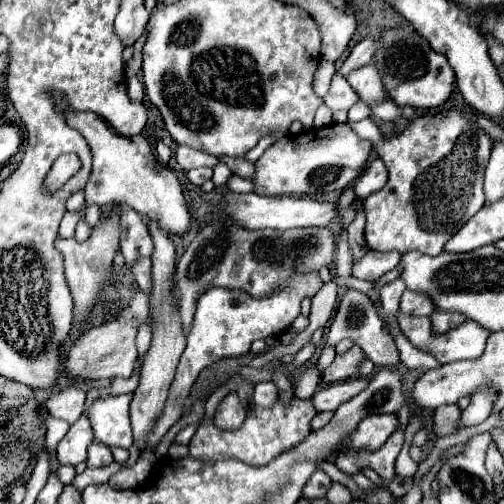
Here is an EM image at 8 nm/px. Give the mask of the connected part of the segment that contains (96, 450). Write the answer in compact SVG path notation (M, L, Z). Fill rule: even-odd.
M92 442L92 444L88 446L88 460L86 460L86 464L88 464L90 468L110 466L112 462L114 462L114 458L112 458L112 452L110 452L108 446L104 446L104 444L100 444L100 442Z

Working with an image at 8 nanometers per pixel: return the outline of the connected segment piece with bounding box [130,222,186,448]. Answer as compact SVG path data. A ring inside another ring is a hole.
M148 222L148 228L150 228L152 240L154 240L154 254L152 254L154 288L152 288L152 296L150 296L150 306L152 306L150 316L152 316L154 324L152 324L152 344L144 356L144 366L140 370L140 384L134 390L132 402L130 402L130 420L132 420L134 440L136 440L138 448L144 446L146 432L154 426L156 418L162 412L170 382L172 382L176 366L178 366L178 358L186 348L186 336L182 334L180 316L178 316L178 310L172 306L172 276L174 276L174 260L176 260L174 244L168 238L168 232L160 230L154 222Z

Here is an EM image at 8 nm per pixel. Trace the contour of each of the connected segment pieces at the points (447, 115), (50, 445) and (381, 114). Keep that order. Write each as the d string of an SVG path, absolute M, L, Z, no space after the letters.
M458 108L444 110L434 116L420 116L392 138L382 138L378 126L366 118L359 122L349 123L353 131L361 138L368 138L380 158L384 160L390 178L380 192L370 194L364 200L366 212L366 230L364 238L372 250L388 252L396 250L400 254L418 250L430 256L436 256L444 250L444 244L484 206L484 168L490 158L492 138L476 126L470 114L464 114Z
M46 414L46 428L48 428L48 434L46 434L46 444L44 448L48 450L48 456L50 458L56 458L56 446L58 442L62 440L62 436L68 432L68 424L64 420L54 420Z
M382 100L380 104L370 106L372 116L378 116L380 120L398 120L402 116L402 110L392 102L392 100Z

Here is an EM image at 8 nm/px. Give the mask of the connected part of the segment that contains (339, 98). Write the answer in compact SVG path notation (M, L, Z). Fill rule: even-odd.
M334 74L330 90L326 94L326 106L332 112L336 112L336 110L348 110L356 102L360 102L360 100L358 100L356 92L350 88L350 84L346 82L346 78L340 74Z

